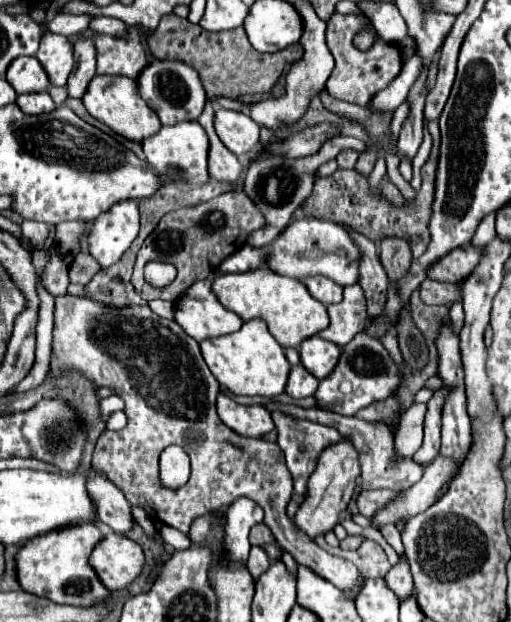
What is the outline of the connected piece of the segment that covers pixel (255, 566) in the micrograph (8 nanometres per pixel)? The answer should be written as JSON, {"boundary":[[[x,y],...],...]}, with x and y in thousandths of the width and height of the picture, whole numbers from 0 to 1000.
{"boundary":[[[493,879],[489,895],[485,895],[485,918],[489,918],[489,924],[497,924],[497,934],[521,918],[521,912],[528,912],[521,889],[509,879]]]}

